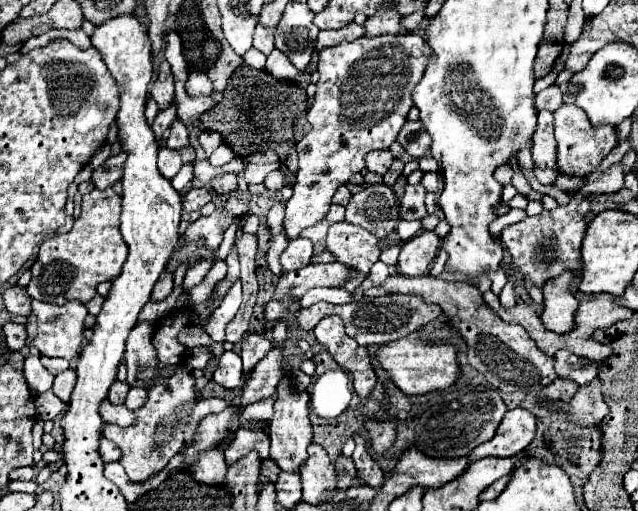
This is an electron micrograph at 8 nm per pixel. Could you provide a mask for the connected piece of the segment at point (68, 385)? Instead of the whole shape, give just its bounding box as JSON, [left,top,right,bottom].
[52,368,76,402]

